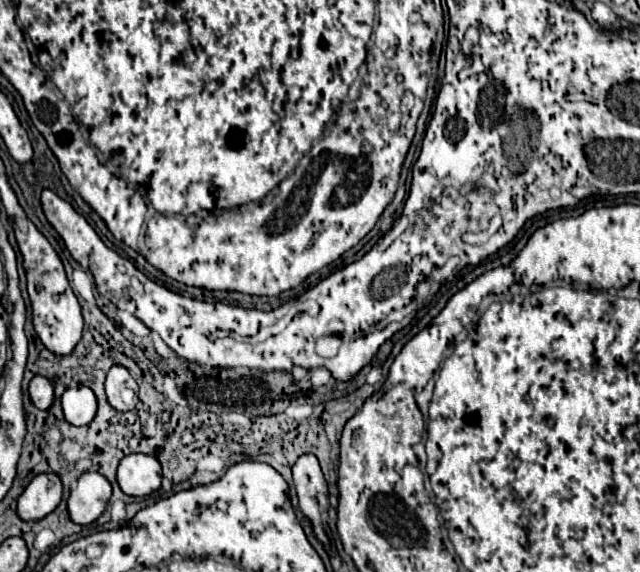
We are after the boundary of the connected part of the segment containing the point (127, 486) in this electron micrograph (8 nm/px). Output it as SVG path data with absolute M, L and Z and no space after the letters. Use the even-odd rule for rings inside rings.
M127 455L119 463L117 481L123 493L143 497L161 487L161 463L149 455Z

